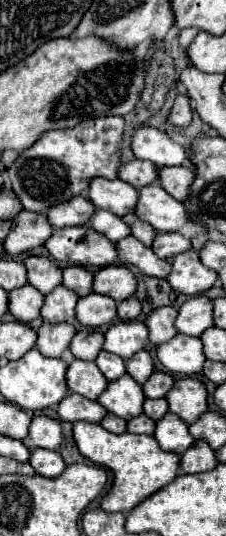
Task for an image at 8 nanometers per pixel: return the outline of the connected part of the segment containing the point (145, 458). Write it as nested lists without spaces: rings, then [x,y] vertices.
[[[75,422],[73,436],[79,452],[91,462],[105,466],[113,472],[113,486],[101,502],[105,512],[131,512],[145,498],[167,486],[179,472],[179,456],[159,448],[153,436],[143,434],[111,434],[95,422]]]

